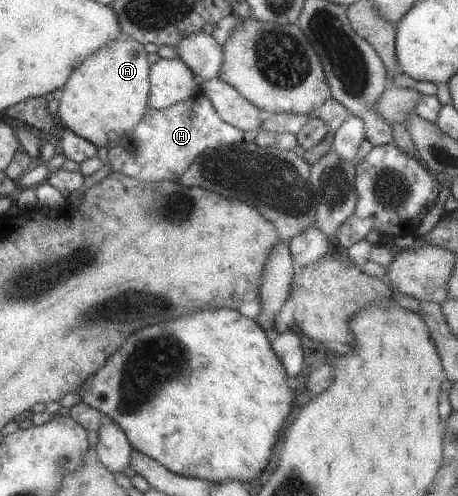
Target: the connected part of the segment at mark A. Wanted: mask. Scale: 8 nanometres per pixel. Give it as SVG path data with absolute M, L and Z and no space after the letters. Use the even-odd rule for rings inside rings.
M121 35L85 58L62 88L63 95L55 113L58 121L97 148L108 149L121 142L147 112L151 68L147 55L143 43Z

